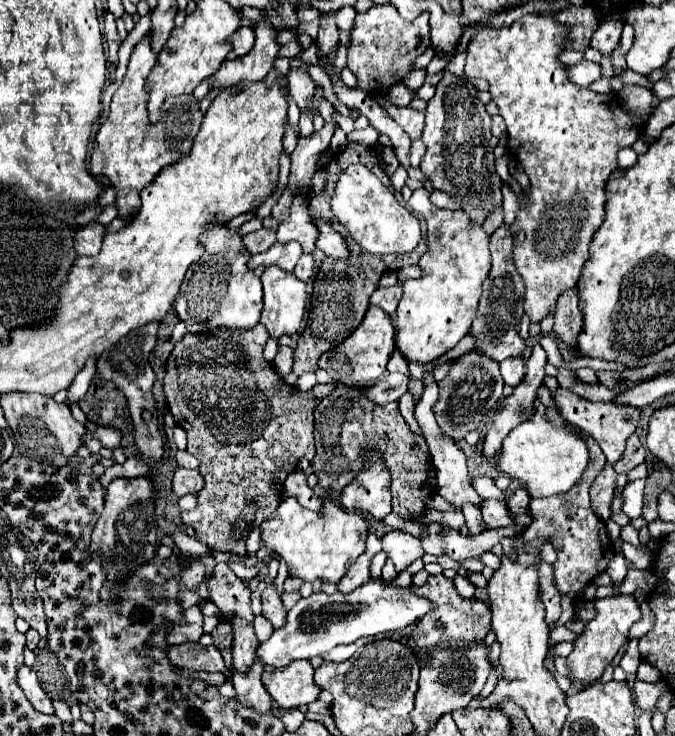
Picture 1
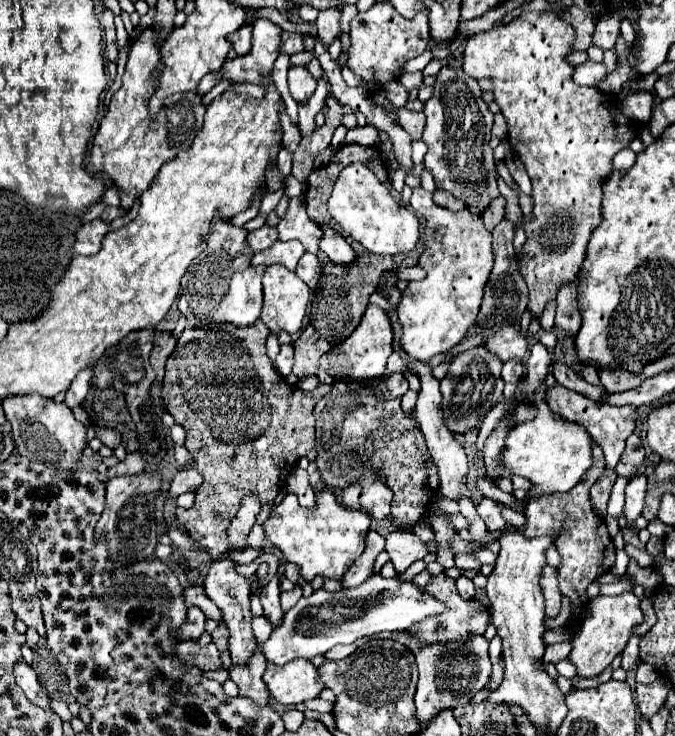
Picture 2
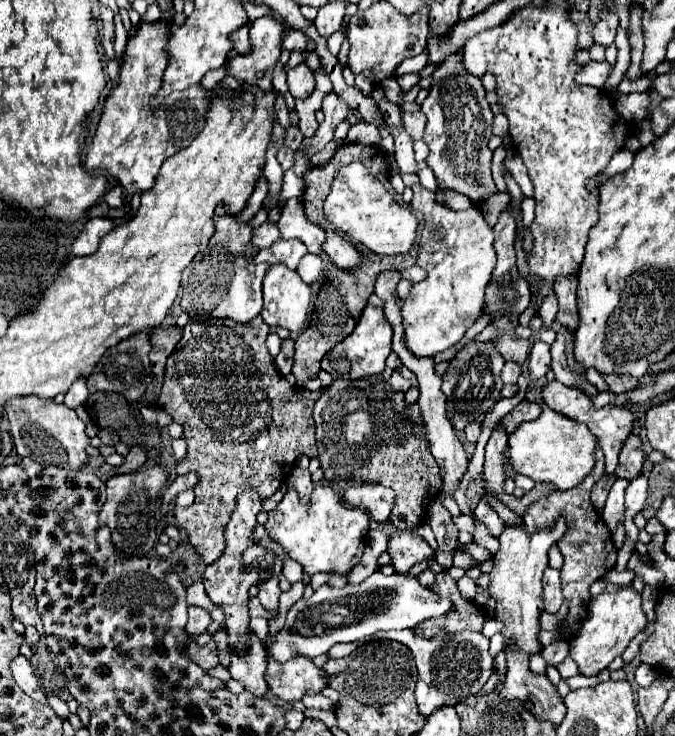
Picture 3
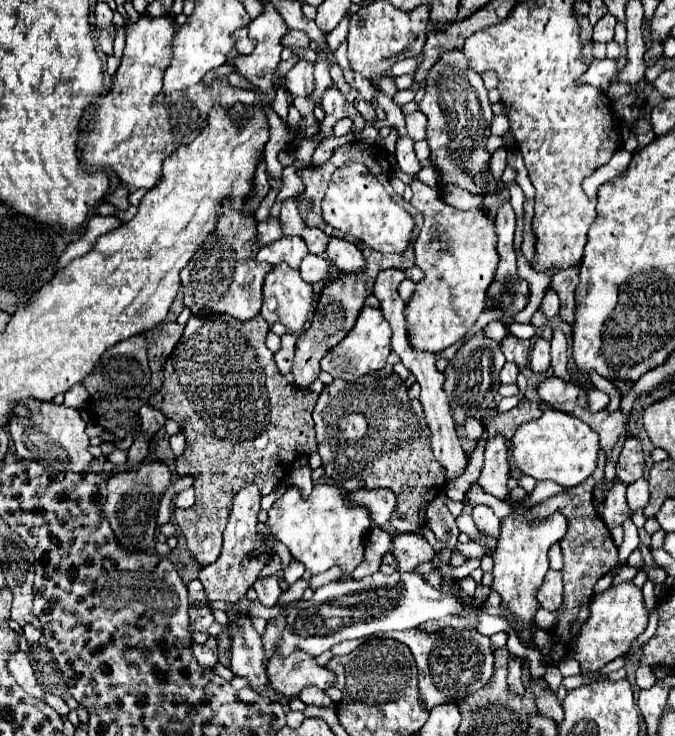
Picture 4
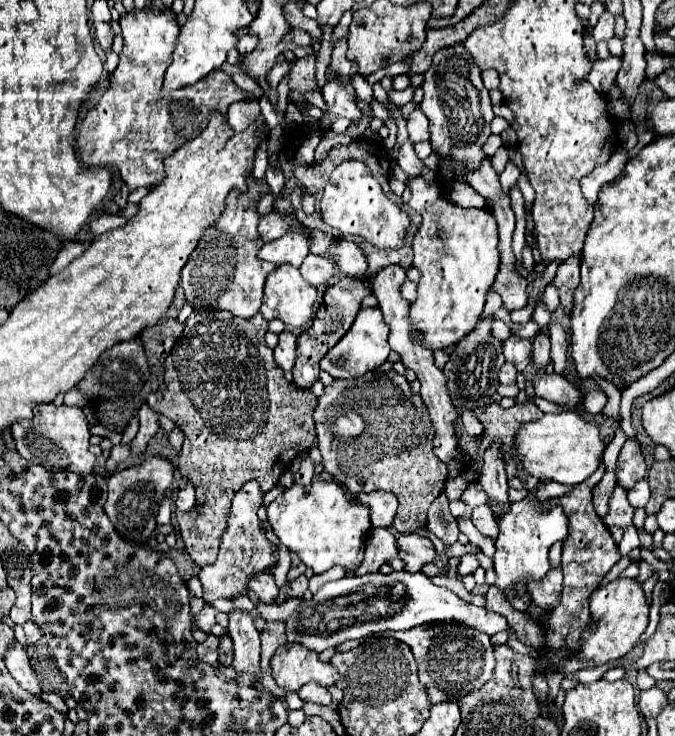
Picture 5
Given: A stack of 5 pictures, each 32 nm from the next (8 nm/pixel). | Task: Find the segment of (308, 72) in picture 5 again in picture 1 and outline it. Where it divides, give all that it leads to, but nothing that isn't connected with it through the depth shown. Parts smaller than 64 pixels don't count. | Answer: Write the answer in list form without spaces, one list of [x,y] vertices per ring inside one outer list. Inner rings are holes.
[[[290,68],[288,72],[288,90],[296,100],[300,110],[308,110],[312,106],[312,96],[316,92],[316,82],[302,68]]]

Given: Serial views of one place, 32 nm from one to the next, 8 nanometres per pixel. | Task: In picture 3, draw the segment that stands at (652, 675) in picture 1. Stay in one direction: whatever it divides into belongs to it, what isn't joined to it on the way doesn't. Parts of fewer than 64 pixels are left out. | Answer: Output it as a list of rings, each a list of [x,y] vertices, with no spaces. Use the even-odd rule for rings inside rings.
[[[638,666],[636,670],[636,682],[642,686],[642,688],[648,688],[648,684],[652,684],[656,680],[656,670],[652,666]]]

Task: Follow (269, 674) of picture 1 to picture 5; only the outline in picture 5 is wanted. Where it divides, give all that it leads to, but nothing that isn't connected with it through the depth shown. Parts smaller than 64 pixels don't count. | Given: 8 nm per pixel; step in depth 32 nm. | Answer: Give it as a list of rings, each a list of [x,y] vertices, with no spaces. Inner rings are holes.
[[[302,644],[280,646],[272,656],[272,676],[284,690],[298,692],[310,680],[320,682],[322,686],[332,686],[340,674],[330,662],[322,662],[318,652]]]

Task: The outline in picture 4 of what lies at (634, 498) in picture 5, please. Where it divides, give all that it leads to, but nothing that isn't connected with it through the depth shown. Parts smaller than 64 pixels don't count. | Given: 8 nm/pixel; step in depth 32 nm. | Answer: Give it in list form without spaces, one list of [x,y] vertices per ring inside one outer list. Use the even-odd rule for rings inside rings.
[[[640,478],[640,480],[636,480],[636,484],[630,484],[630,486],[628,486],[626,498],[628,498],[628,506],[630,506],[632,510],[644,508],[644,506],[648,504],[648,496],[650,496],[650,492],[648,492],[648,482],[646,482],[646,478]]]

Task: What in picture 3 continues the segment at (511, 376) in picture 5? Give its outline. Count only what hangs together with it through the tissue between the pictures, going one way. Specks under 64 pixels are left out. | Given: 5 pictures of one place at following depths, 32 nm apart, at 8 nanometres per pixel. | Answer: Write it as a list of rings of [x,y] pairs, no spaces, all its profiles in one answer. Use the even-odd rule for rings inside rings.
[[[506,362],[502,368],[502,382],[504,384],[516,384],[516,378],[520,376],[520,366],[516,362]]]

